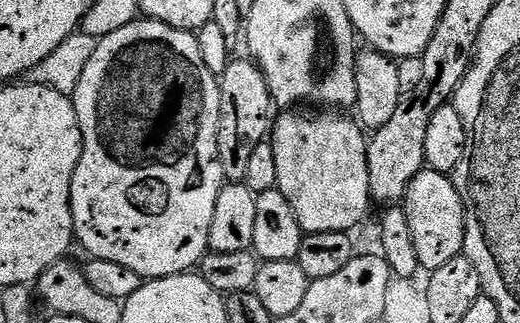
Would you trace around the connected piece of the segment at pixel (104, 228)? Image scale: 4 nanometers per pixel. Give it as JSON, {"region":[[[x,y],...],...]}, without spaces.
{"region":[[[143,18],[109,32],[109,36],[98,39],[93,56],[89,57],[81,73],[80,82],[73,95],[77,120],[83,137],[81,160],[73,172],[71,185],[71,211],[75,225],[75,242],[88,250],[88,255],[97,260],[113,260],[121,268],[130,268],[144,280],[168,278],[194,271],[203,261],[209,250],[209,228],[213,224],[213,208],[217,208],[217,196],[222,192],[225,179],[221,160],[217,152],[217,132],[219,131],[219,113],[221,112],[221,92],[219,79],[209,68],[205,68],[205,59],[201,56],[201,44],[192,31],[173,28],[169,24]]]}

